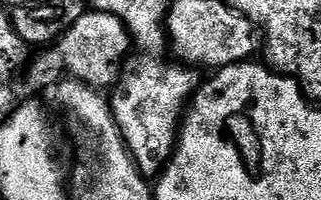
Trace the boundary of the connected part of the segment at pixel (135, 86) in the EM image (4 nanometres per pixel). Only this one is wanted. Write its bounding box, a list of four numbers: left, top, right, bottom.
[108,57,200,179]

